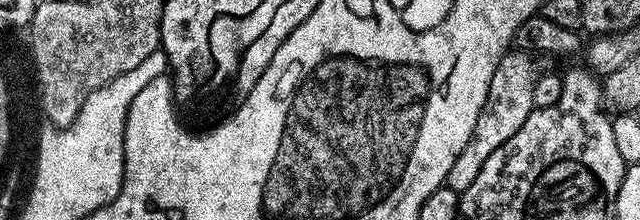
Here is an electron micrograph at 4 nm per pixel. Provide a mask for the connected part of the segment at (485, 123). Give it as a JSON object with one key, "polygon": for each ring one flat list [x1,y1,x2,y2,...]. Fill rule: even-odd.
{"polygon":[[510,50,505,57,495,66,495,78,491,78,491,90,487,90,487,102,483,102,483,110,479,114,479,122,475,122,475,130,463,146,463,154,455,158,455,166,447,174,445,184,451,190,459,194,472,186,475,178,479,178,479,170,487,163,487,158,507,142,527,122,527,118,533,113,533,95,535,94,535,82,539,75,539,69,532,55,520,50]]}

